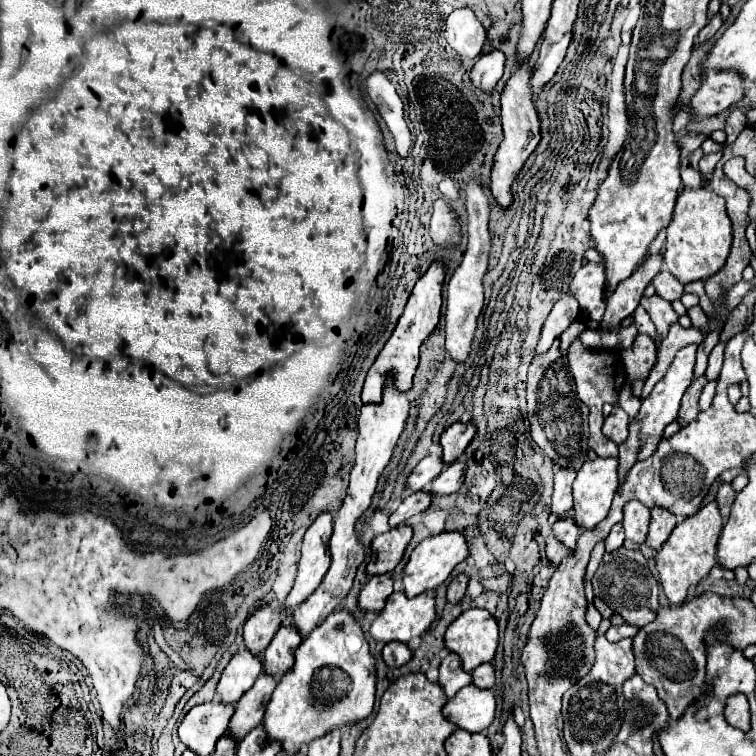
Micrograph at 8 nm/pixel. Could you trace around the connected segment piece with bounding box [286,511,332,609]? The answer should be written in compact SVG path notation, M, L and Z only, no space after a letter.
M322 511L304 535L298 577L286 599L288 609L294 609L302 601L306 601L306 597L314 593L320 581L324 579L330 567L330 547L328 547L330 535L332 535L332 515L328 511Z

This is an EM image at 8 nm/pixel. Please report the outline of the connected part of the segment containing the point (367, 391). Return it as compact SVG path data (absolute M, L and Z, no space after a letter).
M434 261L432 267L414 285L414 289L406 301L404 313L402 313L392 337L388 339L388 343L384 345L378 359L374 361L374 365L368 371L368 377L366 377L364 389L362 389L362 403L364 405L382 401L382 391L386 387L388 375L394 379L394 387L398 391L408 391L412 387L412 377L414 377L414 371L418 367L418 349L426 341L426 337L434 331L434 327L438 325L438 319L440 319L440 307L442 307L442 295L440 293L442 293L444 273L446 273L446 269L442 267L442 263Z

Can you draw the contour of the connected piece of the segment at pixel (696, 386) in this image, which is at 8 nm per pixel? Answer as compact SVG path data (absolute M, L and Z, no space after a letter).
M698 377L698 379L694 379L694 383L686 389L686 393L684 393L684 397L682 397L682 407L680 407L680 413L678 413L678 421L682 423L682 427L688 425L688 423L700 413L700 409L698 409L698 397L700 397L702 387L704 387L706 383L708 383L706 377Z

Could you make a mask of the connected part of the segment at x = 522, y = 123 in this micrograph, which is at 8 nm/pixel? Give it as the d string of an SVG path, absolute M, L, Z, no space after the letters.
M524 63L524 67L520 67L520 71L516 71L504 91L502 91L502 125L504 125L504 139L494 155L494 165L492 165L492 175L490 175L490 195L494 199L494 203L500 209L508 209L512 203L512 193L510 187L514 183L514 179L518 177L520 169L524 167L526 159L532 155L532 151L536 149L536 145L540 143L540 119L536 115L534 103L532 103L532 93L528 87L528 77L532 73L532 67L528 63Z

